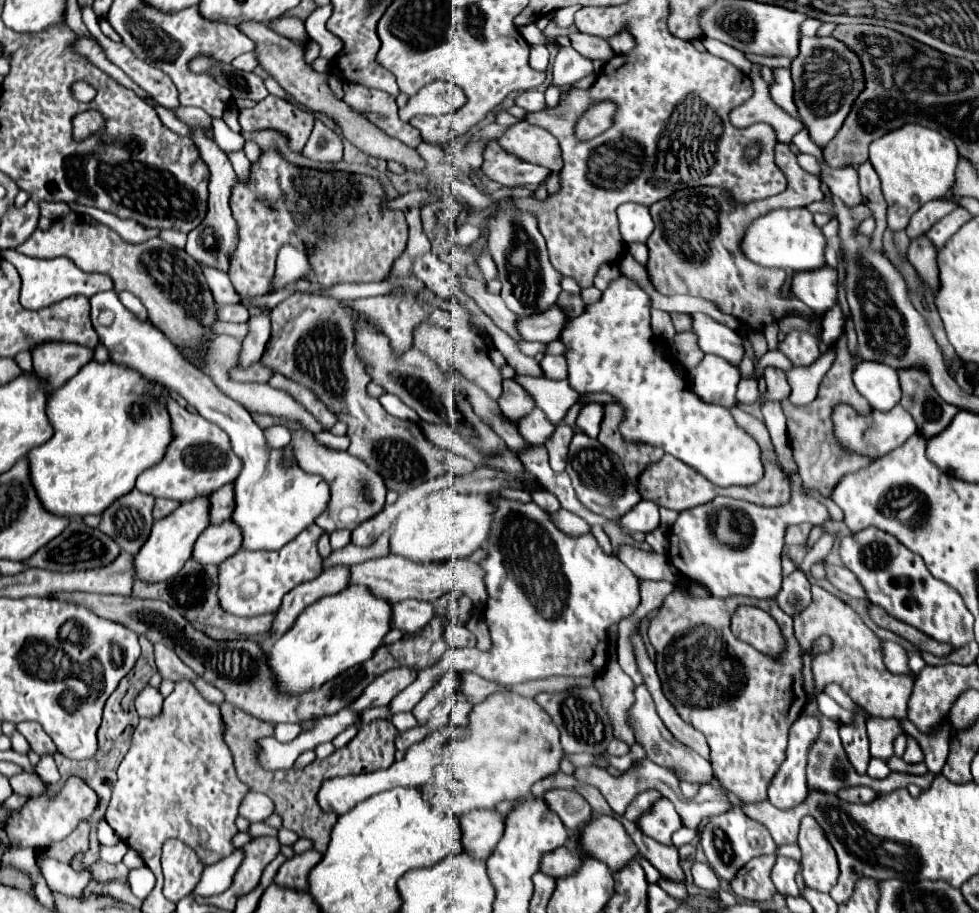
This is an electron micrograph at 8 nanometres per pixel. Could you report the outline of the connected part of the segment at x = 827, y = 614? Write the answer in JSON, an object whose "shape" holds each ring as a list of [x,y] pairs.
{"shape":[[[813,586],[811,592],[813,592],[813,602],[801,614],[795,614],[793,628],[795,628],[795,638],[799,640],[803,650],[807,650],[811,642],[821,634],[827,634],[833,640],[833,652],[819,654],[813,660],[813,676],[815,684],[819,684],[819,690],[823,690],[825,684],[835,682],[867,714],[883,718],[887,716],[907,718],[907,702],[913,690],[911,678],[887,670],[883,662],[881,640],[863,624],[863,620],[851,610],[851,606],[847,606],[843,600],[829,594],[821,586]]]}

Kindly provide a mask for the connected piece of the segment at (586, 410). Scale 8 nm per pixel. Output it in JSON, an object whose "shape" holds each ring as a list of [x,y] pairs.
{"shape":[[[585,404],[577,416],[577,426],[581,432],[585,432],[591,438],[597,438],[599,424],[603,418],[603,406],[601,404]]]}

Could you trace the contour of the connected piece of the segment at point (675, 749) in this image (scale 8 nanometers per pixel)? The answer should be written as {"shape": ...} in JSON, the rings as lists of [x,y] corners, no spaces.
{"shape":[[[641,684],[641,686],[635,688],[635,702],[633,702],[633,706],[627,710],[627,722],[629,722],[629,726],[631,726],[633,734],[635,734],[635,740],[643,746],[645,756],[647,756],[649,760],[653,760],[653,762],[659,764],[659,766],[671,766],[671,768],[675,768],[679,780],[697,782],[697,784],[707,784],[707,782],[713,780],[711,764],[709,764],[703,756],[695,754],[691,748],[679,746],[679,742],[675,742],[675,738],[671,738],[671,732],[663,726],[661,718],[659,718],[657,712],[655,712],[653,698],[651,698],[651,694],[649,694],[649,690],[647,690],[645,684]]]}

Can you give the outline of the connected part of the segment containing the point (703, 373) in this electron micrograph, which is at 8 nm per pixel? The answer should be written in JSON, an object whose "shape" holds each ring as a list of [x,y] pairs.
{"shape":[[[707,354],[699,366],[689,372],[689,382],[695,394],[705,402],[721,404],[725,408],[737,406],[737,382],[741,374],[731,362]]]}

